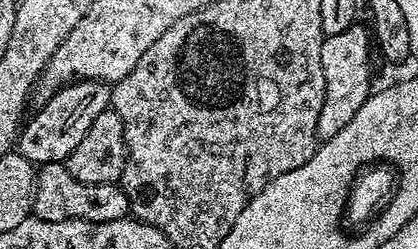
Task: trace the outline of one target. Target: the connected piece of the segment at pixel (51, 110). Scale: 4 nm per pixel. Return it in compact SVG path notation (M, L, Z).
M73 81L71 85L56 91L52 99L37 106L38 114L23 124L16 142L17 152L38 167L53 161L65 162L67 155L76 148L76 143L84 139L88 127L92 127L96 115L111 108L110 91L111 86L104 81Z

